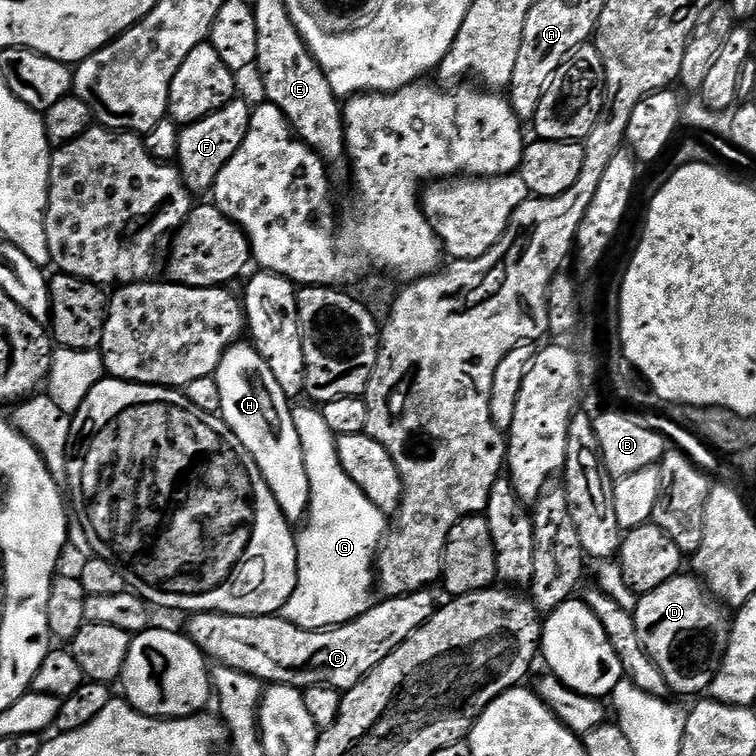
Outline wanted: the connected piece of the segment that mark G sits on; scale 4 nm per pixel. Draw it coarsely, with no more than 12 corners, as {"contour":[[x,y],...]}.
{"contour":[[292,410],[312,498],[282,615],[373,606],[386,516],[342,470],[323,411]]}

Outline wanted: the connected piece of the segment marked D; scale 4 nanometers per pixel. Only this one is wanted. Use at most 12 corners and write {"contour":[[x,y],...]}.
{"contour":[[692,574],[637,599],[636,633],[673,693],[699,697],[730,616]]}

